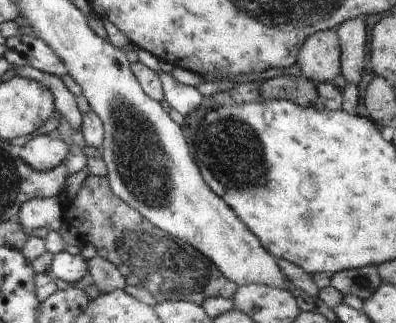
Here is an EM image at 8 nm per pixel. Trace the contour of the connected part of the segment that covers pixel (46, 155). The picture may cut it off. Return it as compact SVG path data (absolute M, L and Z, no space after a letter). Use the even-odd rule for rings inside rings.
M55 131L47 135L33 136L16 151L21 160L32 166L33 170L47 172L59 166L67 158L69 146L59 138Z

